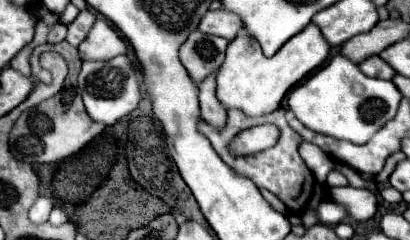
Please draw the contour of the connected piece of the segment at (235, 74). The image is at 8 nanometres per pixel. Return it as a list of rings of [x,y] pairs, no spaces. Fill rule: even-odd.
[[[310,23],[304,31],[288,39],[282,49],[266,57],[260,49],[260,43],[250,35],[238,35],[228,43],[224,65],[218,69],[218,97],[224,107],[236,107],[248,113],[250,117],[258,117],[272,109],[278,109],[284,95],[306,75],[318,69],[330,53],[330,43],[324,39],[322,31]]]

